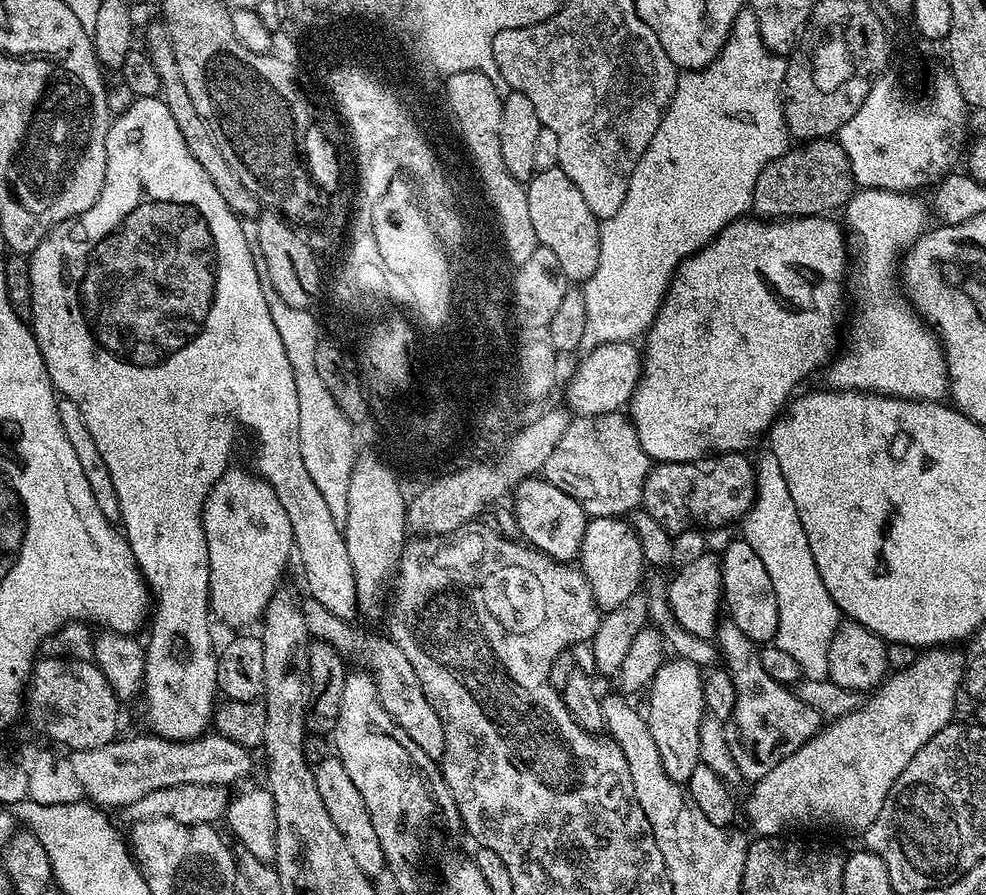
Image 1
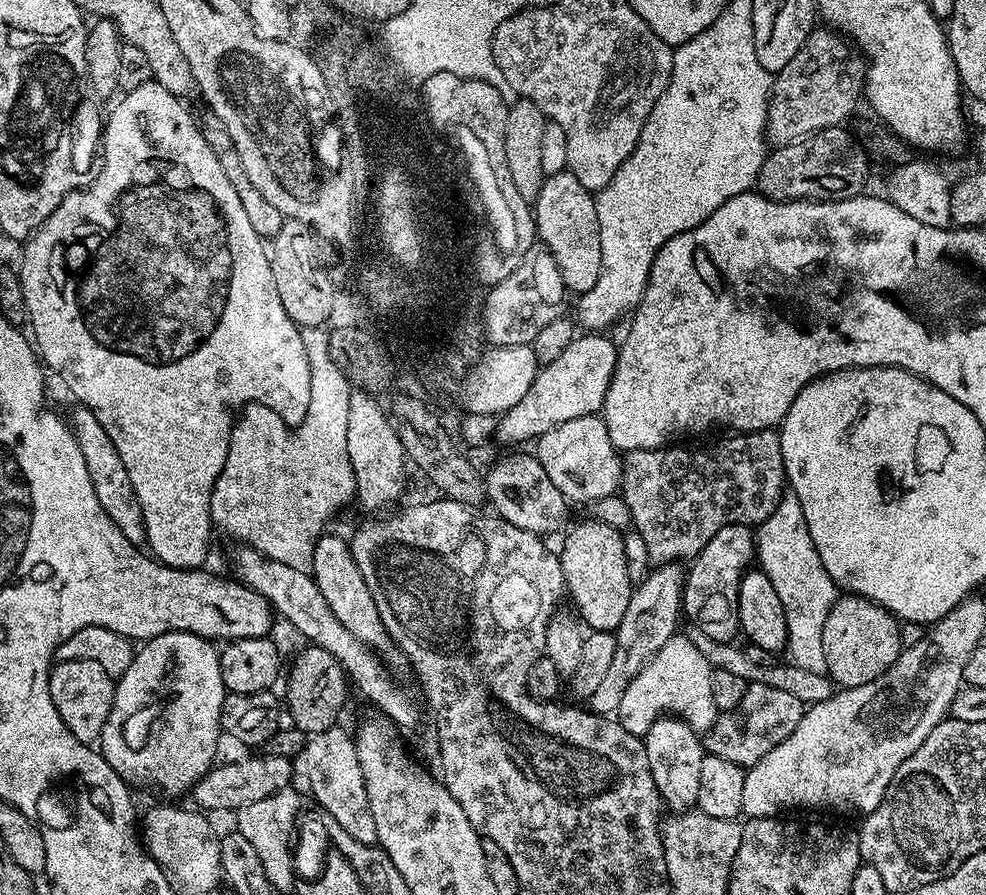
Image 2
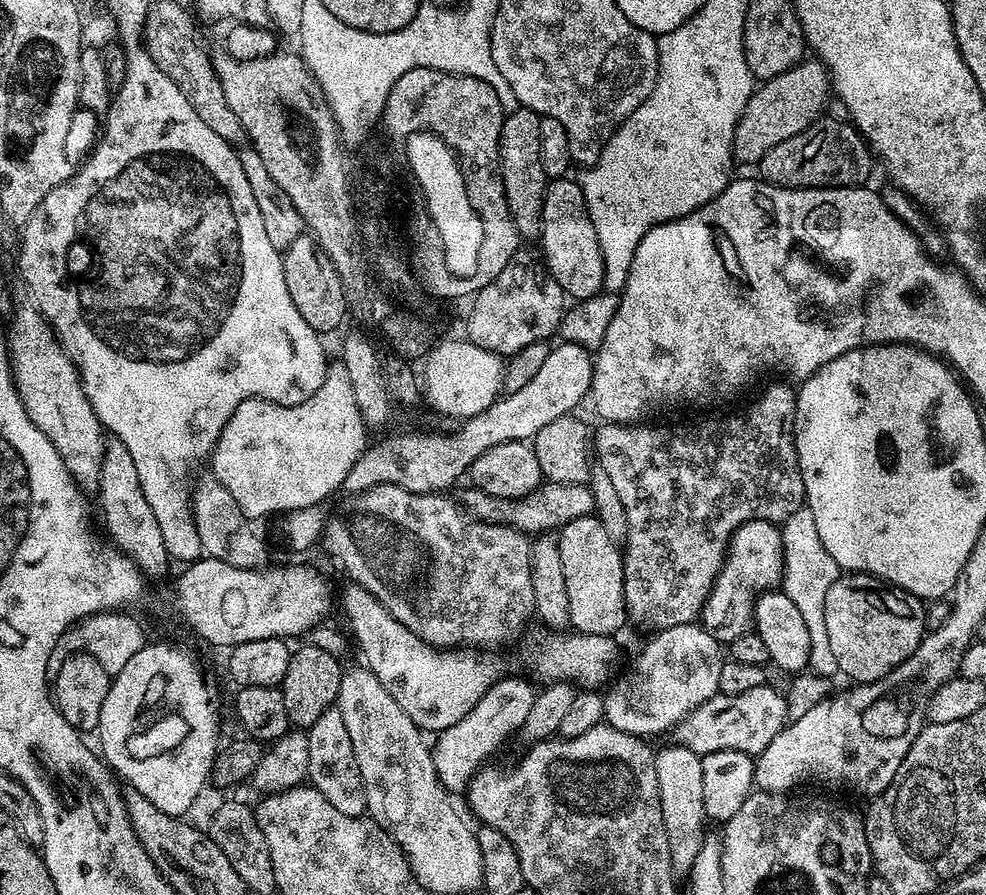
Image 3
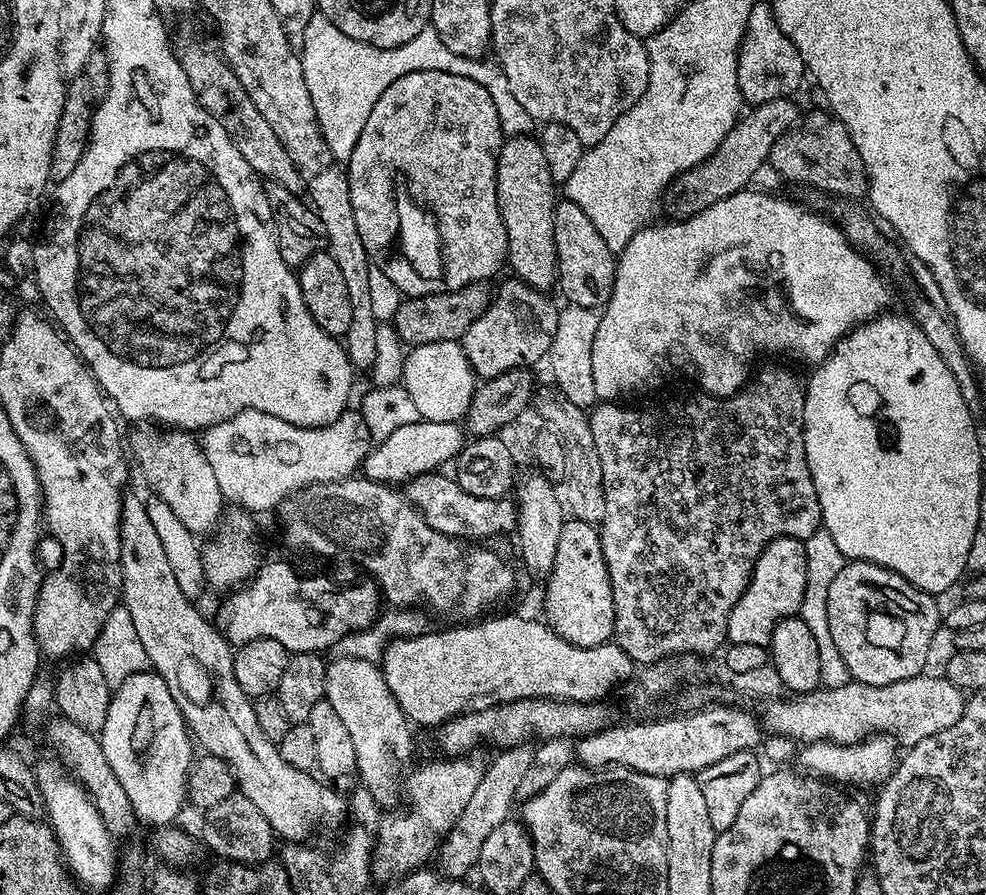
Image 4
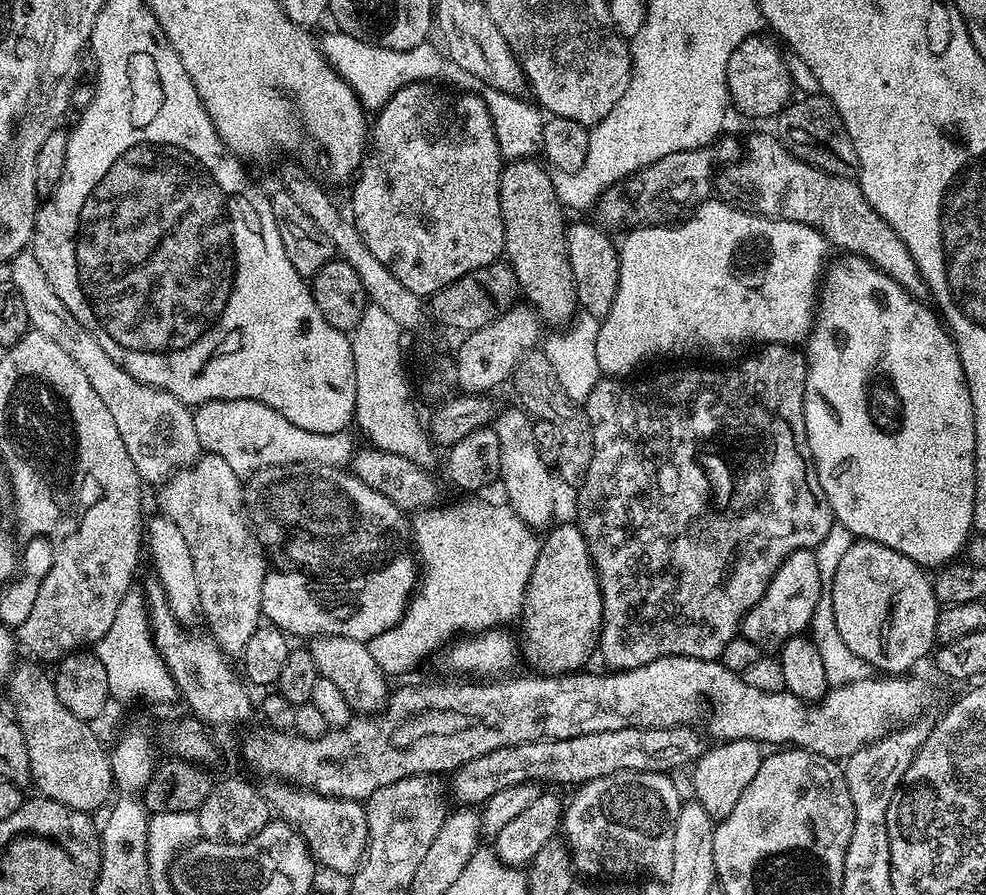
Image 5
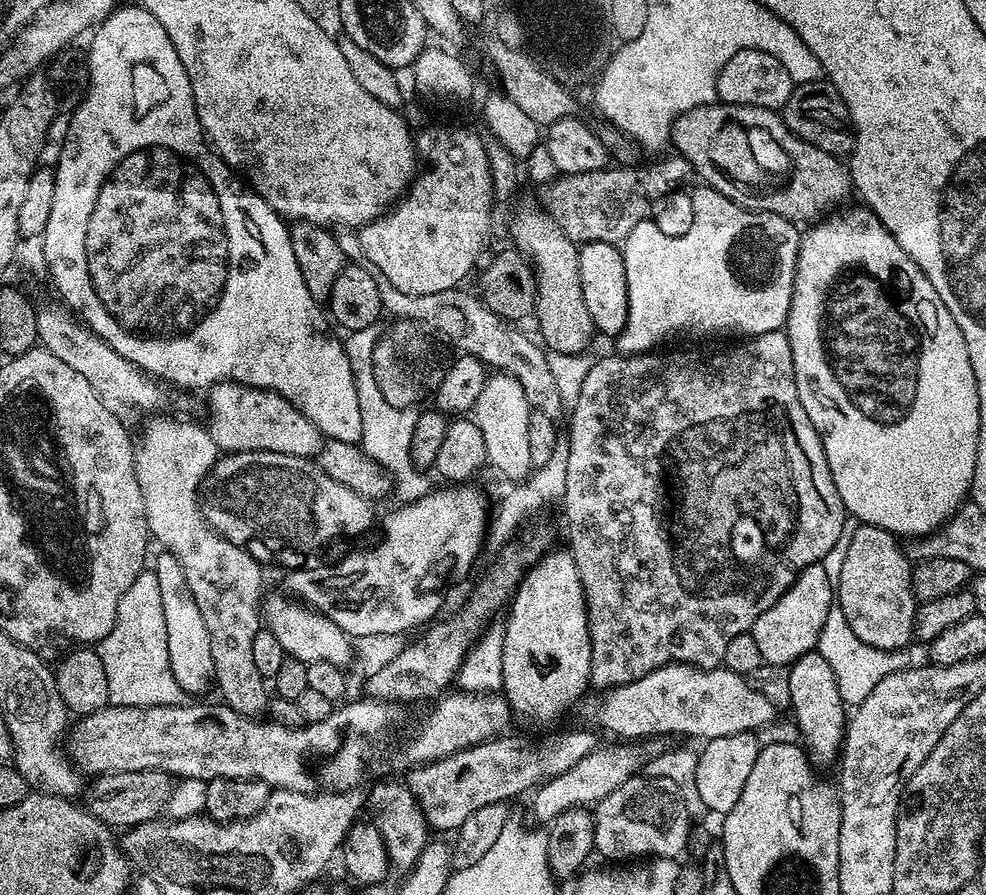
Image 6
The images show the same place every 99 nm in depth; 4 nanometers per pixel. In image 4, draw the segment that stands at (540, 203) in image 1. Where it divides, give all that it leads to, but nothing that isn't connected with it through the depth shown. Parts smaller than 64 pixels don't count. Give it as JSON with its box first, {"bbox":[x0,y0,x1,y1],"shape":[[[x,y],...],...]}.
{"bbox":[554,199,617,310],"shape":[[[561,199],[554,210],[554,246],[556,247],[556,278],[569,304],[593,310],[603,309],[614,290],[617,257],[613,248],[598,234],[594,222],[573,200]]]}

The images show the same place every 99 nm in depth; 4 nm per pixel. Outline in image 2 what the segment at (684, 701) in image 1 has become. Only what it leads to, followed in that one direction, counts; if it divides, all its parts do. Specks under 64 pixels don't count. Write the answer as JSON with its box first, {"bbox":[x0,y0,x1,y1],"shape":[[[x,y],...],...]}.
{"bbox":[642,716,706,814],"shape":[[[662,716],[642,739],[650,762],[650,774],[654,774],[654,786],[660,791],[663,807],[676,814],[695,809],[698,781],[702,779],[702,758],[706,754],[698,733],[685,720]]]}

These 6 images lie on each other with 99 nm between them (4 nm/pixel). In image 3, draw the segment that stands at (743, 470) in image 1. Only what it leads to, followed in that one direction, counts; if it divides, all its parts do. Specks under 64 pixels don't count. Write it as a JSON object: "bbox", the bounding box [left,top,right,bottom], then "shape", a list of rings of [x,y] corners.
{"bbox":[594,384,805,629],"shape":[[[772,384],[752,405],[748,412],[736,412],[733,416],[724,416],[721,420],[704,420],[701,424],[684,424],[677,432],[663,436],[652,422],[635,424],[601,423],[600,429],[594,432],[594,456],[598,466],[610,474],[610,482],[614,482],[614,490],[618,490],[618,498],[622,498],[622,507],[626,509],[626,526],[628,527],[628,543],[624,556],[624,605],[628,611],[628,619],[634,625],[646,624],[652,629],[665,629],[683,624],[694,624],[700,620],[700,612],[704,609],[706,598],[715,586],[718,574],[724,565],[728,544],[738,528],[751,520],[770,520],[783,522],[794,510],[805,507],[804,483],[798,466],[796,453],[796,394],[797,389],[784,384]]]}

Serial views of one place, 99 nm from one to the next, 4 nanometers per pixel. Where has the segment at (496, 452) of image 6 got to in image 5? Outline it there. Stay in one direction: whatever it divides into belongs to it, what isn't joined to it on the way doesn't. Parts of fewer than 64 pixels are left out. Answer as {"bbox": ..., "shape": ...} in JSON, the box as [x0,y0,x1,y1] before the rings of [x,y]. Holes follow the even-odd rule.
{"bbox":[494,406,556,526],"shape":[[[513,406],[495,417],[494,427],[498,434],[500,447],[499,483],[504,483],[507,503],[511,504],[517,514],[530,526],[538,526],[549,522],[552,511],[556,508],[556,484],[554,472],[546,463],[538,450],[537,433],[532,432],[533,421],[527,412],[519,406]],[[532,423],[532,424],[531,424]],[[548,468],[549,469],[548,469]],[[552,476],[553,480],[552,481]],[[556,483],[556,484],[555,484]]]}

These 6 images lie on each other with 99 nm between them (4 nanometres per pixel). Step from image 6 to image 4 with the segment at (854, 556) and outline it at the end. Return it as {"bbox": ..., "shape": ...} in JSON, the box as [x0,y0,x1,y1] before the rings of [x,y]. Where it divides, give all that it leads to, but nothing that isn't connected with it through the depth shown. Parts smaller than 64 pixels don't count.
{"bbox":[826,558,942,685],"shape":[[[863,558],[849,559],[838,570],[834,582],[830,582],[830,594],[826,598],[826,614],[830,622],[830,638],[846,662],[848,675],[853,681],[874,685],[892,685],[911,676],[919,676],[925,671],[928,651],[936,636],[936,627],[942,620],[942,608],[936,605],[937,597],[921,588],[915,588],[906,578],[902,578],[889,568]]]}

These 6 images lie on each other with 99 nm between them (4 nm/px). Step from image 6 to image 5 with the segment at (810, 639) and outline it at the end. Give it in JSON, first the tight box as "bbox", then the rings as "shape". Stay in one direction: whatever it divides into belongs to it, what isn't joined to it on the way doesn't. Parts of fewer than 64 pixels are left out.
{"bbox":[739,548,823,650],"shape":[[[803,548],[790,554],[772,575],[772,581],[766,586],[762,598],[744,615],[739,631],[762,650],[779,649],[792,636],[809,631],[823,587],[818,578],[818,558],[815,551]]]}

